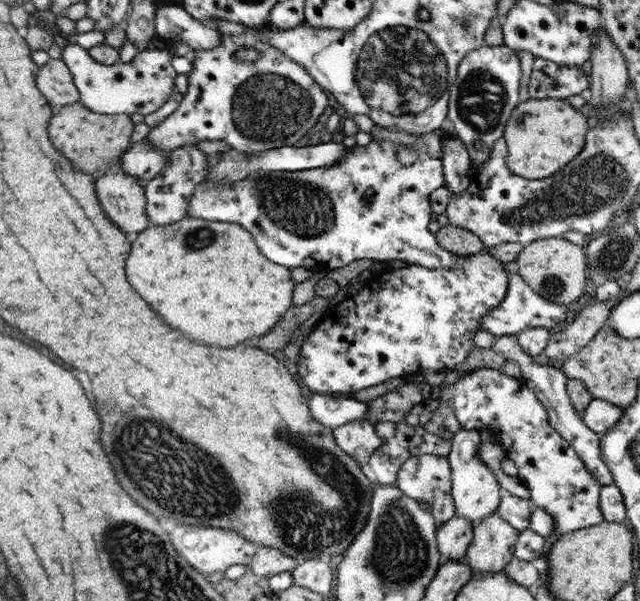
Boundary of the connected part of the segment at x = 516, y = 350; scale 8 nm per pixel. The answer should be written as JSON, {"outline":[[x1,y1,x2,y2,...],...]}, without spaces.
{"outline":[[501,335,497,336,495,344,491,348,493,351,500,353,506,360,519,362,522,378,526,382,528,388,532,388,545,408,548,410,548,415,551,417,551,424,578,452,580,458,591,470,592,474,600,480,602,486,613,484,613,476,607,464,603,461,601,453,600,439,601,435,589,429,581,419,578,411,573,408,571,399,568,397,566,390,568,377,557,367,548,364,541,366,533,362,532,356,527,355,523,348,518,343,516,335]]}

